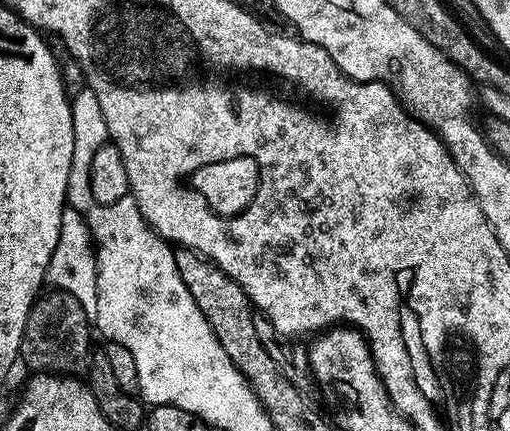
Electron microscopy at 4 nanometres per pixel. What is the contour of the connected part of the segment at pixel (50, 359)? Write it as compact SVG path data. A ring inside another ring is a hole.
M51 288L40 293L31 306L19 358L22 365L24 362L31 372L74 371L71 370L74 366L82 367L88 361L92 349L91 334L93 335L93 326L89 321L89 311L69 292Z

